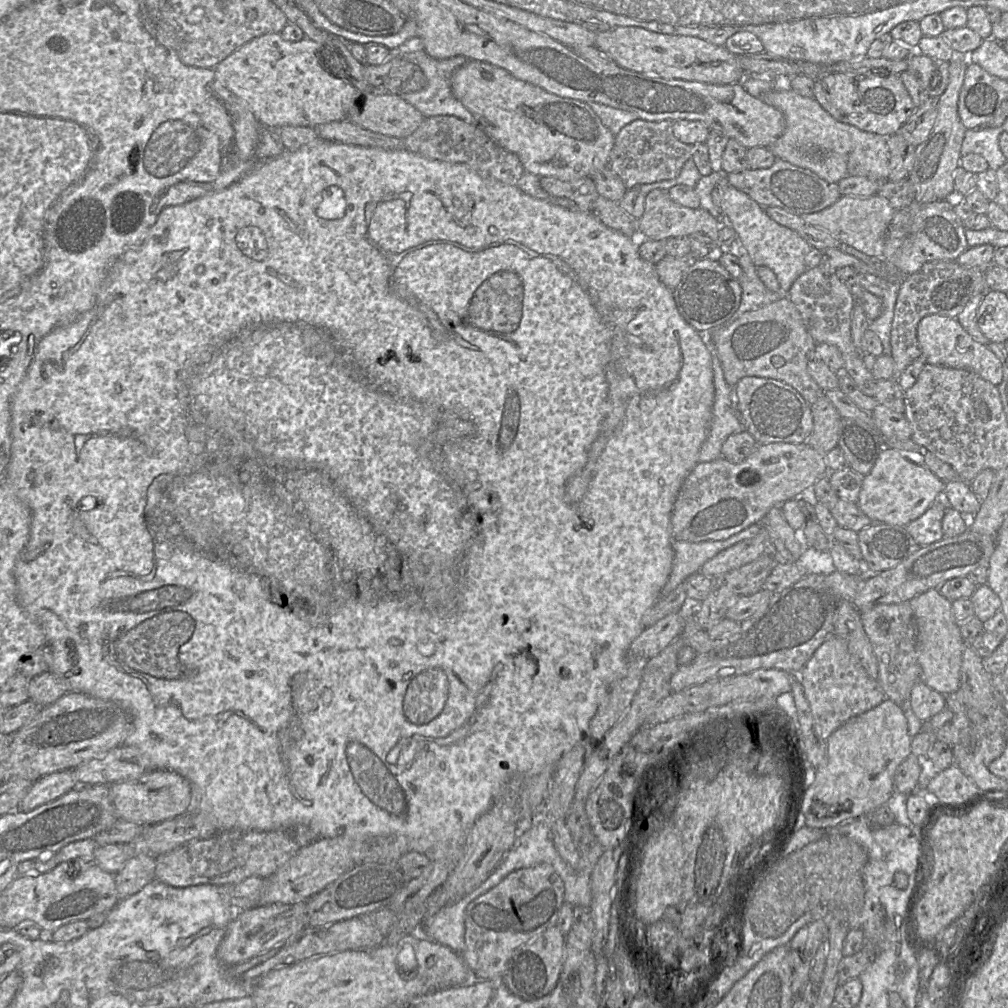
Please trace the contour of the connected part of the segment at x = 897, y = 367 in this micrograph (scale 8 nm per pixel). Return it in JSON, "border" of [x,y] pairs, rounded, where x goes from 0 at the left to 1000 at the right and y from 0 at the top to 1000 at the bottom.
{"border":[[[928,258],[918,261],[909,271],[897,275],[887,307],[883,334],[884,353],[887,357],[886,375],[891,377],[908,356],[915,354],[910,336],[910,323],[914,316],[923,312],[948,315],[964,295],[980,288],[977,268],[954,264],[948,258]]]}

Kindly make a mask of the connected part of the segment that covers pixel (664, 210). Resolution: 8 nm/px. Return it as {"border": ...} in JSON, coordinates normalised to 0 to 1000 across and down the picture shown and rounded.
{"border":[[[649,188],[640,194],[639,211],[636,216],[632,218],[632,228],[638,236],[645,238],[661,238],[664,236],[677,235],[690,236],[699,242],[704,242],[706,250],[706,242],[712,236],[712,230],[715,222],[715,217],[712,218],[708,216],[702,209],[696,207],[695,205],[686,207],[677,204],[666,197],[662,188]]]}

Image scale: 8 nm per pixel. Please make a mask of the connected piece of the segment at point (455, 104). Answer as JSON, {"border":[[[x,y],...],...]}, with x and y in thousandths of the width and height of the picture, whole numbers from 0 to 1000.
{"border":[[[421,50],[397,55],[401,60],[413,63],[423,76],[423,84],[416,90],[402,92],[397,96],[416,109],[422,116],[444,114],[458,118],[464,123],[472,124],[472,118],[468,112],[453,99],[447,87],[447,76],[452,68],[463,62],[463,58],[459,56],[451,56],[444,59],[432,59],[427,57]]]}

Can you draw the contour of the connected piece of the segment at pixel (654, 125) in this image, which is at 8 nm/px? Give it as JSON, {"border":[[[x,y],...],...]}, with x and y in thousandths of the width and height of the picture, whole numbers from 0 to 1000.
{"border":[[[633,117],[610,134],[604,166],[615,176],[622,188],[671,177],[680,161],[687,156],[688,144],[678,142],[669,135],[668,121],[642,120]]]}

